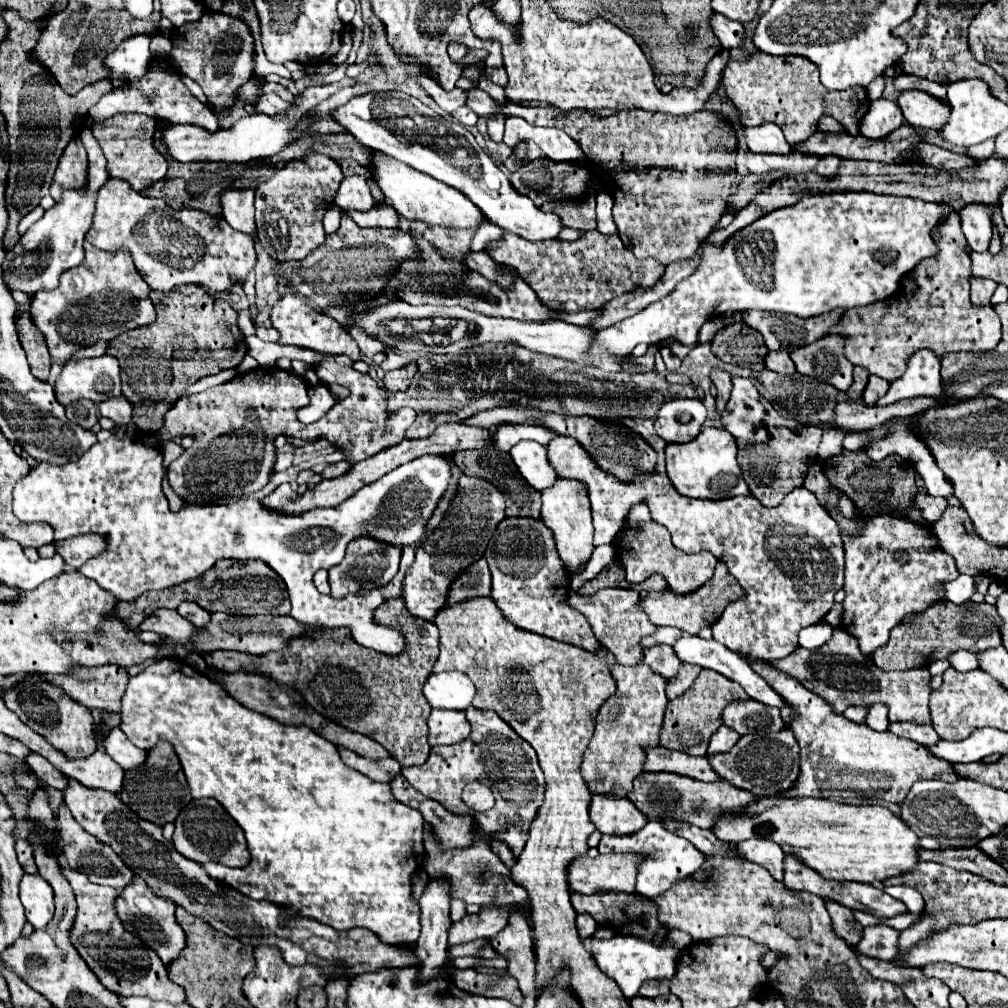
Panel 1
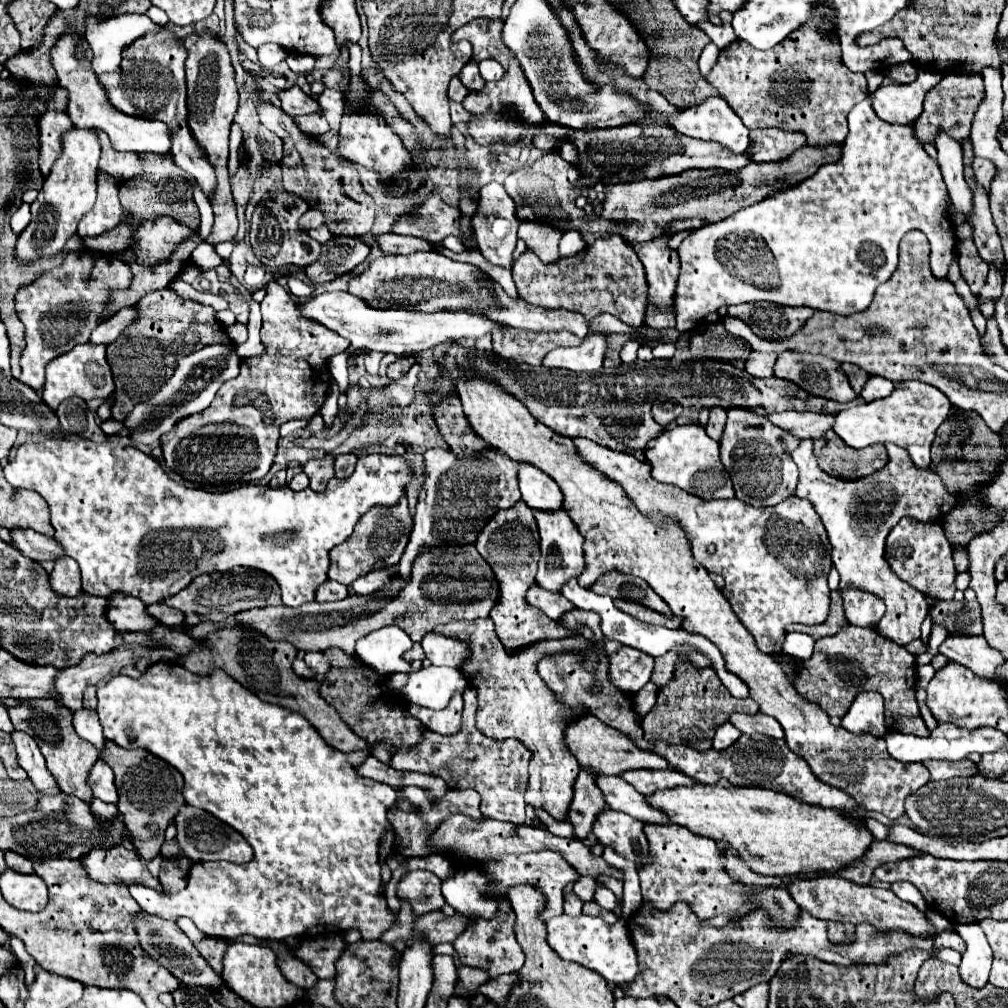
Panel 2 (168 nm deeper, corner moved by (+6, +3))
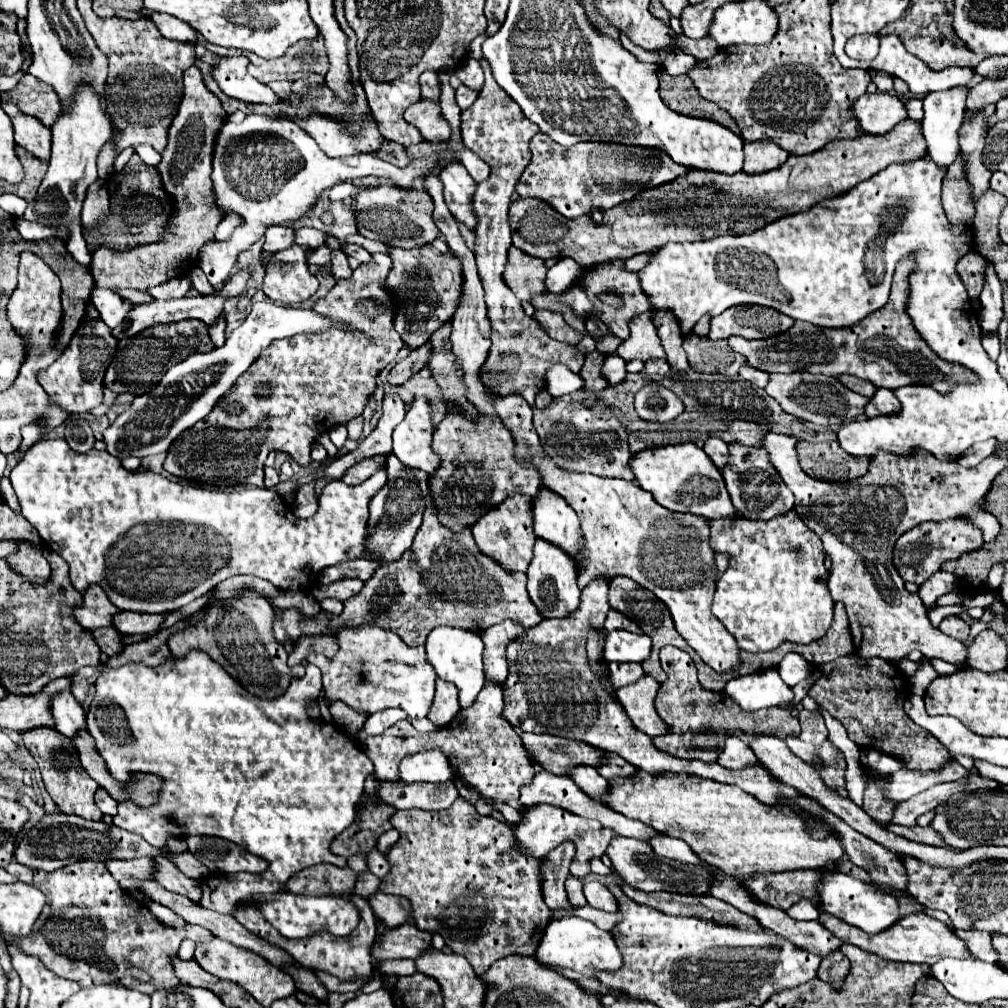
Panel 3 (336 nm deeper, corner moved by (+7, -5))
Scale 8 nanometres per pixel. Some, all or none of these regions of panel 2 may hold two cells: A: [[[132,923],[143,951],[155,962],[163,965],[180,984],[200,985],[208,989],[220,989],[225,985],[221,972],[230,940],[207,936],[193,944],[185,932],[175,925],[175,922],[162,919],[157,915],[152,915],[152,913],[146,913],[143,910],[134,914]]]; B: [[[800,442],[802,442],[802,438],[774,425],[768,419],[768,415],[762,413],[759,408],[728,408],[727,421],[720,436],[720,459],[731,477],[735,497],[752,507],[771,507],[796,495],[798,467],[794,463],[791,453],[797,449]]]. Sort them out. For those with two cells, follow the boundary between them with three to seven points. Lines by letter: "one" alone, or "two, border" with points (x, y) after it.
A: two, border (194, 944), (200, 956), (213, 970), (220, 973)
B: one

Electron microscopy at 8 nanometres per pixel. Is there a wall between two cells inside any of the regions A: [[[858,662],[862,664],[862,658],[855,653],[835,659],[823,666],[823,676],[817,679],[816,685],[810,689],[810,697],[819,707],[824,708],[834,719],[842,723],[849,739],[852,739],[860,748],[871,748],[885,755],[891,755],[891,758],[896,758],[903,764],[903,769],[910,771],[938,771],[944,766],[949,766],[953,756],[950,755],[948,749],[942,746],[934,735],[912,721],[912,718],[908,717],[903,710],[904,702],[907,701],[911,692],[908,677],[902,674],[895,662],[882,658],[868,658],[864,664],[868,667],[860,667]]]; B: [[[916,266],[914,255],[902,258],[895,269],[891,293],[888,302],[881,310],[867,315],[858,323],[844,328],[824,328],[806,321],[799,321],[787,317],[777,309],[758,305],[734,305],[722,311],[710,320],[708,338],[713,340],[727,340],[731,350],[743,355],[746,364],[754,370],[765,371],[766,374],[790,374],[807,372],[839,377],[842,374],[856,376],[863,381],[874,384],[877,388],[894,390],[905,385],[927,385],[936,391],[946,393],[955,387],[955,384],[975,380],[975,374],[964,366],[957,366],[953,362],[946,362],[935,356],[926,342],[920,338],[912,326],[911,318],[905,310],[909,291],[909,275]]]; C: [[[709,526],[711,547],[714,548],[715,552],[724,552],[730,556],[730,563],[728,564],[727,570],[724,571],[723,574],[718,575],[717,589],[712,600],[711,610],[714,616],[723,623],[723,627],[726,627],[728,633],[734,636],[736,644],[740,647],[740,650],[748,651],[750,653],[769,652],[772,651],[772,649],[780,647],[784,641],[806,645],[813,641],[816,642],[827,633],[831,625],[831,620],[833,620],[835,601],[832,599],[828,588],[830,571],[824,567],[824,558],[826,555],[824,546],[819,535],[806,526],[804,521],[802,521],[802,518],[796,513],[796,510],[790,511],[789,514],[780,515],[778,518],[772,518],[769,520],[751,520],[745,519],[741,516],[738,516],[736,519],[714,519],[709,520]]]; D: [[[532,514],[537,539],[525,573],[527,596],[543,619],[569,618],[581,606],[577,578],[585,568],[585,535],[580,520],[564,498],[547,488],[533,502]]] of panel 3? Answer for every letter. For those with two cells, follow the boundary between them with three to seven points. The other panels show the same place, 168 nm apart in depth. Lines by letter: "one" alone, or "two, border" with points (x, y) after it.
A: one
B: two, border (795, 320), (785, 331), (766, 338), (752, 339), (733, 335), (726, 339)
C: one
D: two, border (537, 539), (541, 538), (555, 545), (574, 565), (574, 569), (578, 574)

